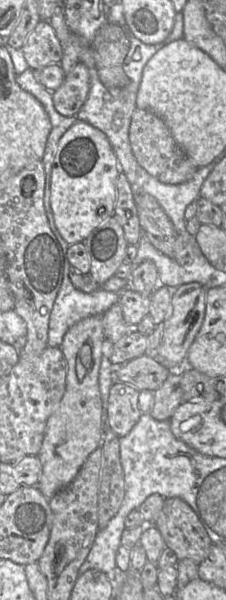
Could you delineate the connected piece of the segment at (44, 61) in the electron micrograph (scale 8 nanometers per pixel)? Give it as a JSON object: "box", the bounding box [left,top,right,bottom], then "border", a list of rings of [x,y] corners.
{"box":[21,20,63,70],"border":[[[41,20],[29,34],[21,51],[32,70],[59,65],[63,55],[61,42],[54,28],[45,20]]]}

